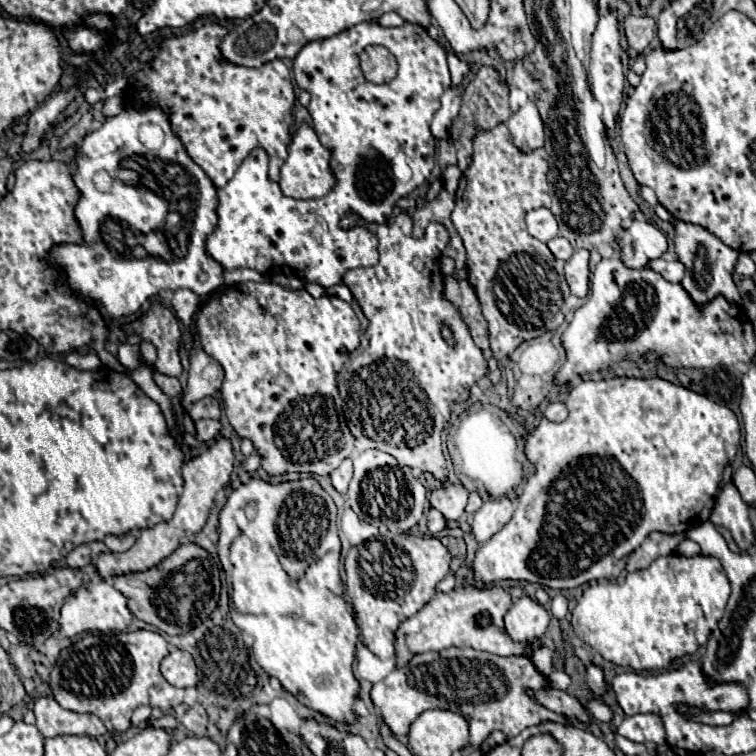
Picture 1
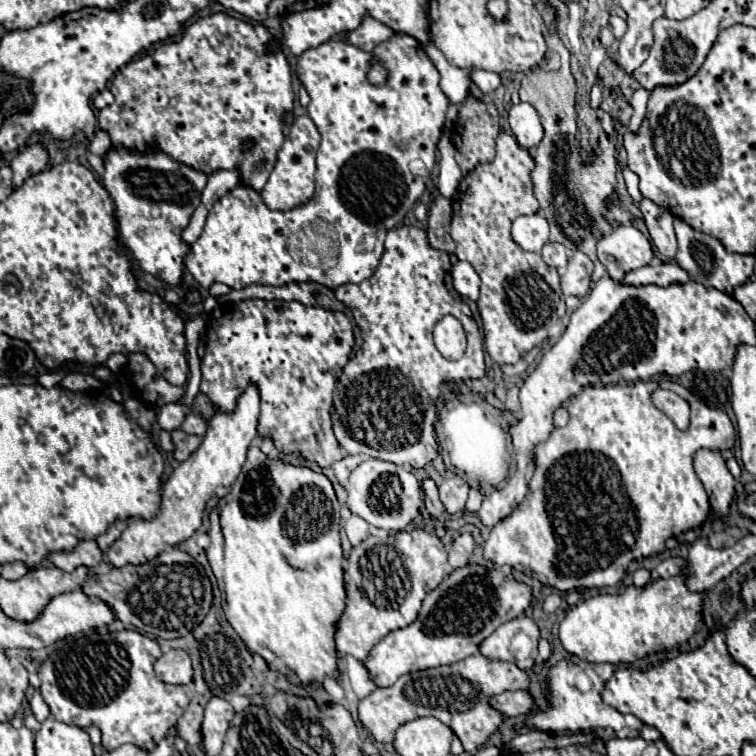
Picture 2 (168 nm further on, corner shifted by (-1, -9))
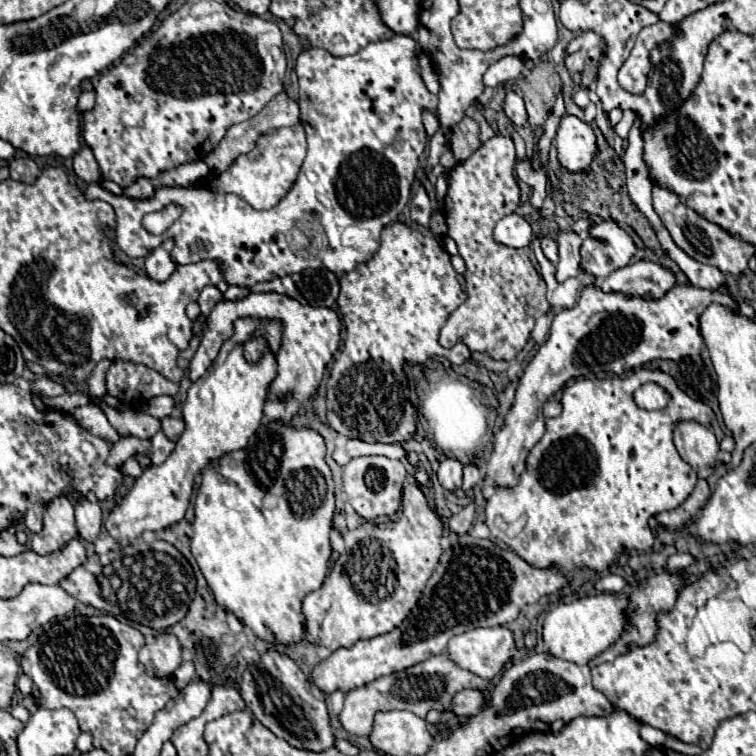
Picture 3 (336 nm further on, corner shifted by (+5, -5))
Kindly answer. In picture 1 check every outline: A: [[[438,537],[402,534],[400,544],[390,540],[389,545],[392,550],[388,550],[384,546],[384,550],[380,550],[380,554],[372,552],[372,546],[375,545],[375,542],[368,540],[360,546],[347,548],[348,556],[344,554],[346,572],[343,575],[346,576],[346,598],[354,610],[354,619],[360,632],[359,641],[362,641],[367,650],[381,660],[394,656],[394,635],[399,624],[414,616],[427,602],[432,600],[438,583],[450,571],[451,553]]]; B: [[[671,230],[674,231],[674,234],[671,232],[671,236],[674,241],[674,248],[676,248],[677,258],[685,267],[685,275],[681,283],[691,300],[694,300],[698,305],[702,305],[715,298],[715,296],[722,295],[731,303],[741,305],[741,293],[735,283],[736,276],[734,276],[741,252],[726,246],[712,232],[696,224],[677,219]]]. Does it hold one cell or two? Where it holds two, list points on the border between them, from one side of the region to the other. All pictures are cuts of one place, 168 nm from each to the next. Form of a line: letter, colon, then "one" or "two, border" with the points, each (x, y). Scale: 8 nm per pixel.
A: one
B: one

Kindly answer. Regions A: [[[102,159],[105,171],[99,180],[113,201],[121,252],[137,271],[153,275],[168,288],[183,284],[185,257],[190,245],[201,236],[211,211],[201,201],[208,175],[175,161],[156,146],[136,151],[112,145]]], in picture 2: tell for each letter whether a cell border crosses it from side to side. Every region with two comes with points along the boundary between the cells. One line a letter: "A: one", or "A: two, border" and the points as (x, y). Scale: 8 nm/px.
A: two, border (201, 201), (190, 215), (187, 226), (180, 234), (189, 246)

